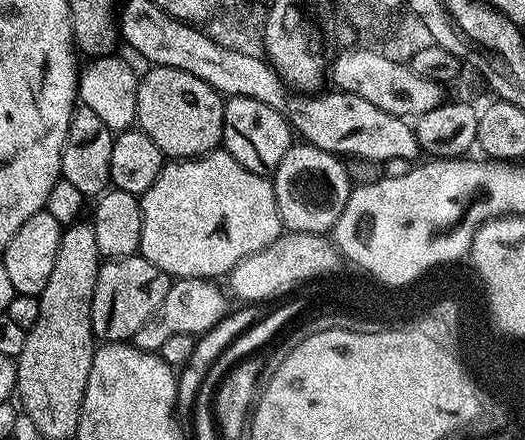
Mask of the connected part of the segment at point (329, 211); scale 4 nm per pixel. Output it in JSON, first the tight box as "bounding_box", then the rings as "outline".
{"bounding_box":[274,143,352,234],"outline":[[[305,143],[291,144],[274,174],[276,207],[283,226],[291,233],[329,234],[350,198],[352,180],[335,154]]]}

